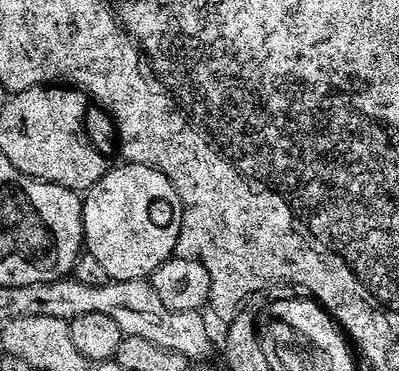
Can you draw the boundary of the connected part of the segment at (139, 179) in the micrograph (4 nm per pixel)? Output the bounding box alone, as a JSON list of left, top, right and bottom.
[83,163,180,281]

